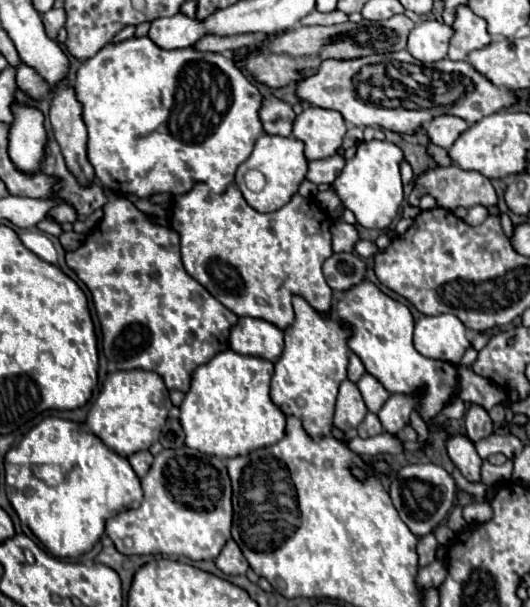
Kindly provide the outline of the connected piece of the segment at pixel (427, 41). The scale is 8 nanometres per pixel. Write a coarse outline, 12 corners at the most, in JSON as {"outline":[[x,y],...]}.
{"outline":[[434,19],[418,23],[408,51],[420,63],[448,55],[454,35]]}

